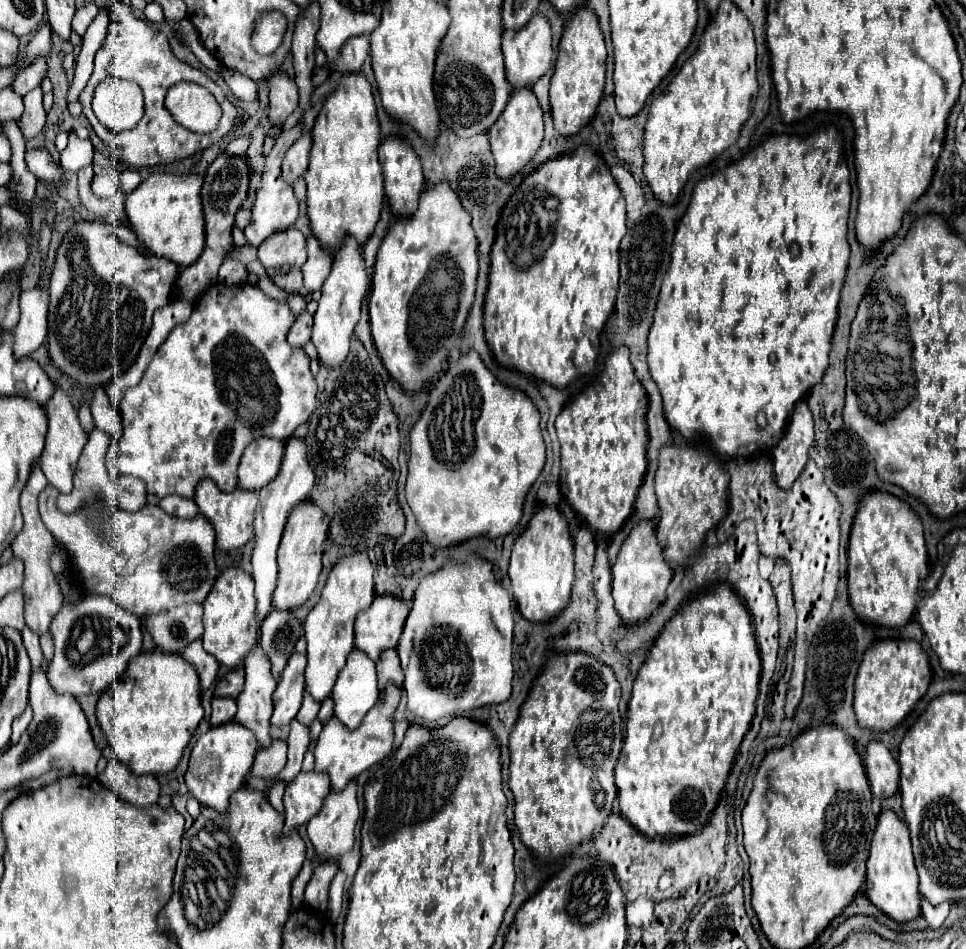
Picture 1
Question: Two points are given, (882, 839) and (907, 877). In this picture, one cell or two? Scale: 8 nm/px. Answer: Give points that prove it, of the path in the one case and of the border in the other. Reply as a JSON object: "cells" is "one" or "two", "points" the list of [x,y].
{"cells":"one","points":[[889,859]]}

